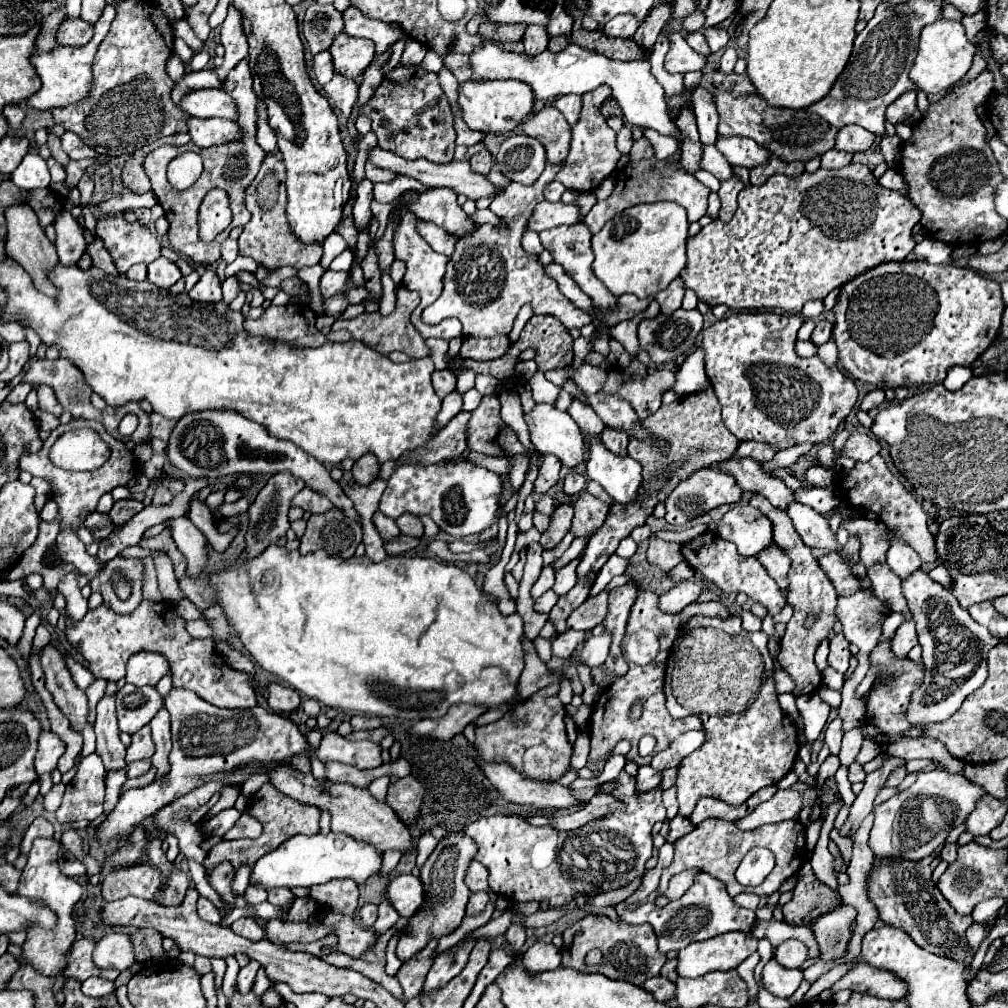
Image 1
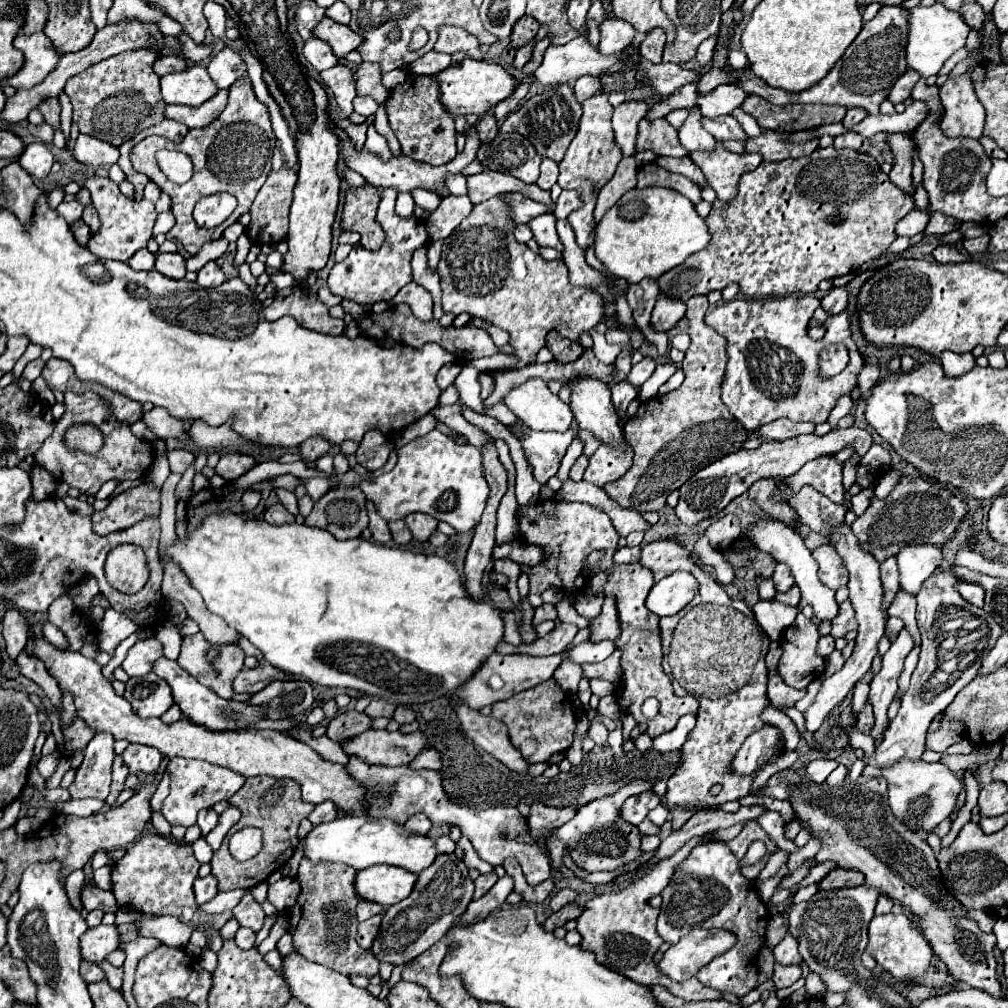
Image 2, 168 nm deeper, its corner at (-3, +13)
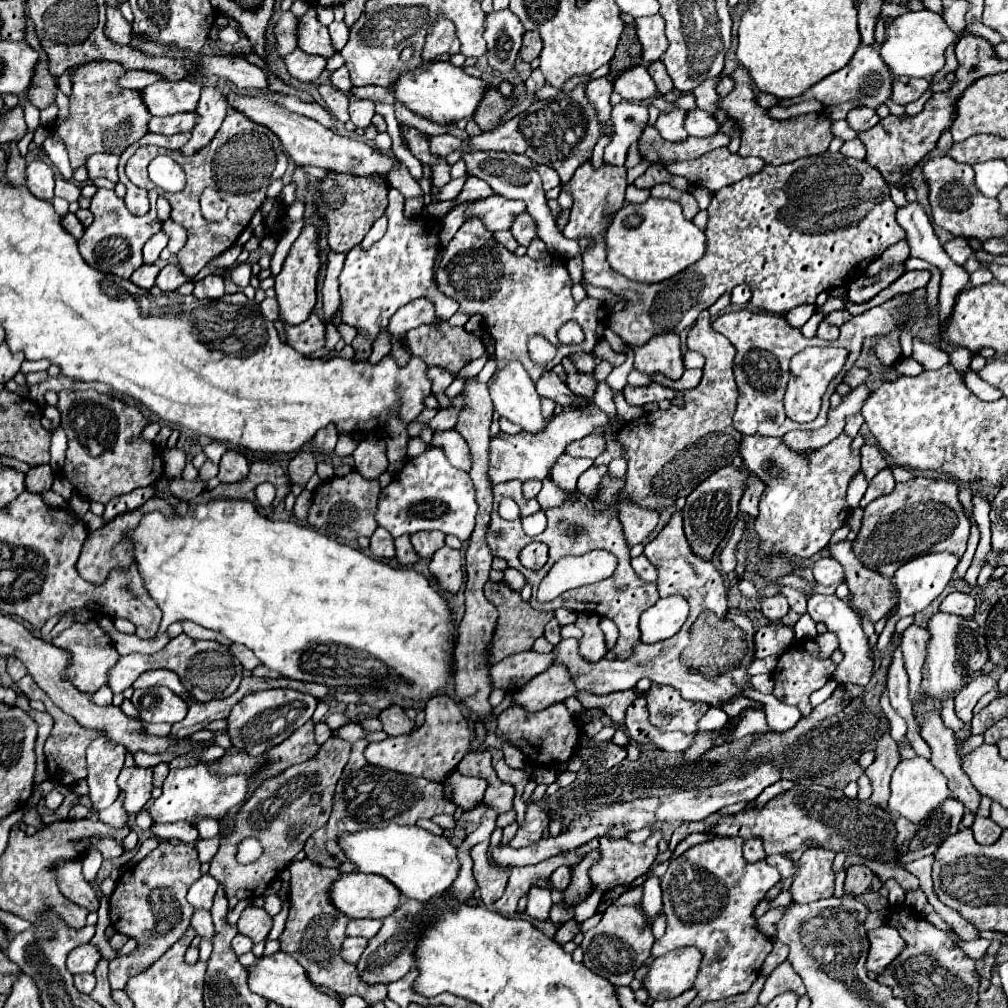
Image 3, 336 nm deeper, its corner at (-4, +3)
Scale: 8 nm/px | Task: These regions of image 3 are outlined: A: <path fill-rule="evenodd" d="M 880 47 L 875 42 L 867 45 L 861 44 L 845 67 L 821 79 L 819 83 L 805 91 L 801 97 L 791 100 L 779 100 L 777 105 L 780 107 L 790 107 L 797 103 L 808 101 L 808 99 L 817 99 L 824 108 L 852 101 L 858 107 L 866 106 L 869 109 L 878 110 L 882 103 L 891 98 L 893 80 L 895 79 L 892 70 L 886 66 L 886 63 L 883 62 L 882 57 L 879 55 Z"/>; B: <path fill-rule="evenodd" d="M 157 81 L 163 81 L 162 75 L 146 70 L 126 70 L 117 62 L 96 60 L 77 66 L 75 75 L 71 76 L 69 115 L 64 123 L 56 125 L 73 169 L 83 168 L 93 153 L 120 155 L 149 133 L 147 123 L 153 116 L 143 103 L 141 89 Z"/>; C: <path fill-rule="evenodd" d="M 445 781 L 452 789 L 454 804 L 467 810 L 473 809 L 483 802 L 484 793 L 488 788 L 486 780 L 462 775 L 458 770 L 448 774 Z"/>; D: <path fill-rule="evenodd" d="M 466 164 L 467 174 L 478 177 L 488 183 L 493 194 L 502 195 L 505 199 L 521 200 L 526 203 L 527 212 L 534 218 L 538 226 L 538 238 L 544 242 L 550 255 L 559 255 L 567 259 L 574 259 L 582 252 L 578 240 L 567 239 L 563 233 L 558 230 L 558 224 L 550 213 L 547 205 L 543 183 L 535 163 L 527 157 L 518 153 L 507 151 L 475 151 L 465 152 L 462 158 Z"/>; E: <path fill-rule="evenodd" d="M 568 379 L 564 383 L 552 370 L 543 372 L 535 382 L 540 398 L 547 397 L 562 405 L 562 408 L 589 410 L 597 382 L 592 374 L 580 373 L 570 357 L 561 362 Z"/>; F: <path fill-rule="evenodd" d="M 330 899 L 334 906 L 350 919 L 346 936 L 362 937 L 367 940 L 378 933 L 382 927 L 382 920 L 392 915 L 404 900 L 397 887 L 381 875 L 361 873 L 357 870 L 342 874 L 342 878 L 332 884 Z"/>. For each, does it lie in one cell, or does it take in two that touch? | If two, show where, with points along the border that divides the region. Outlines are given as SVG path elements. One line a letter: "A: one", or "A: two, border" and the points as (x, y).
A: one
B: two, border (126, 70), (119, 77), (118, 84), (122, 87), (140, 91)
C: one
D: one
E: two, border (565, 382), (574, 392), (590, 400)
F: two, border (350, 919), (371, 917), (381, 920)

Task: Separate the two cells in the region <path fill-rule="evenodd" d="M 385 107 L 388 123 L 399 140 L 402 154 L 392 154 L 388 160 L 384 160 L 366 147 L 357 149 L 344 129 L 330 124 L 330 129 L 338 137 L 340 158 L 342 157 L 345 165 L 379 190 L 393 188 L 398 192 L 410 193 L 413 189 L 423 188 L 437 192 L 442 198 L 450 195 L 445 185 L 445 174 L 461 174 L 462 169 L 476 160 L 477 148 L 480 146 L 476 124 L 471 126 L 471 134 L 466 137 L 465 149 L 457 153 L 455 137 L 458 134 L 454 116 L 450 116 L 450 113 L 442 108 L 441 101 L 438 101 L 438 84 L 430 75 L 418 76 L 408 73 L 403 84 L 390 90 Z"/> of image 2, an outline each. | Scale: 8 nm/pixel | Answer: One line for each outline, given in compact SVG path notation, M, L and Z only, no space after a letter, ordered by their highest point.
M408 73L403 84L390 90L385 107L388 123L399 140L402 154L435 167L448 164L456 157L455 137L458 134L454 116L450 116L438 101L438 84L433 76Z
M330 124L330 129L333 130L338 137L340 158L342 157L345 165L349 167L348 169L352 169L352 171L356 171L359 175L362 175L367 183L378 187L379 190L393 188L398 192L404 193L410 193L413 189L423 188L428 189L428 191L437 192L438 196L442 198L450 195L449 189L447 189L448 187L445 185L445 174L461 174L462 169L467 167L472 161L476 160L477 148L480 146L480 140L478 140L475 124L471 126L471 134L466 137L467 142L463 152L459 152L448 164L435 167L433 165L425 164L424 162L415 161L405 154L398 156L392 154L388 160L384 160L384 158L379 157L376 153L372 153L372 150L368 150L366 147L362 147L361 149L355 148L350 137L347 136L347 133L344 129L341 129L341 127Z

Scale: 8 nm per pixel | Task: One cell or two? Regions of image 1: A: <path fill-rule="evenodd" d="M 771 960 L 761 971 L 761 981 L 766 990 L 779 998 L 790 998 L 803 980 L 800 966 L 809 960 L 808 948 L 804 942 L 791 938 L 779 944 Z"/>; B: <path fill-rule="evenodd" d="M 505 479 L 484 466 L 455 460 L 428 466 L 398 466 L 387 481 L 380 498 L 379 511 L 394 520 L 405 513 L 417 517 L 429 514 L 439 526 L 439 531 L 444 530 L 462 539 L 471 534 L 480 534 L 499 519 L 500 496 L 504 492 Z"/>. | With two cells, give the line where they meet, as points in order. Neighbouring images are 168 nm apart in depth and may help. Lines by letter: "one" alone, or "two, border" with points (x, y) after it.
A: two, border (773, 958), (785, 967), (797, 968)
B: one

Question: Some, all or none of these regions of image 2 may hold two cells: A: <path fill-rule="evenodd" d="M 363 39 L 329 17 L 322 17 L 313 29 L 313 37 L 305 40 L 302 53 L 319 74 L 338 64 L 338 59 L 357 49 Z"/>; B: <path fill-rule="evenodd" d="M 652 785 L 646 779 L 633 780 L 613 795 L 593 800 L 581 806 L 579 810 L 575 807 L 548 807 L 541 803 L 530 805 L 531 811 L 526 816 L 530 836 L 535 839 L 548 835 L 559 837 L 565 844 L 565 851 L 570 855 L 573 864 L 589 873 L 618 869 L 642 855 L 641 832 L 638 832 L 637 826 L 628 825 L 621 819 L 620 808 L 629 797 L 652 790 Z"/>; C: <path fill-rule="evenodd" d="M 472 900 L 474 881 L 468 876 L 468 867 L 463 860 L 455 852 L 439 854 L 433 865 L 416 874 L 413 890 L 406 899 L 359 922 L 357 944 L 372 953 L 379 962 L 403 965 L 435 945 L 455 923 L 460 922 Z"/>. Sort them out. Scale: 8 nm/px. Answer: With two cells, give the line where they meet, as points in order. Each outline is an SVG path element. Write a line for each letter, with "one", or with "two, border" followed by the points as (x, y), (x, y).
A: two, border (313, 37), (315, 36), (325, 42), (338, 58)
B: two, border (576, 810), (571, 818), (548, 834)
C: two, border (383, 911), (378, 931), (368, 946), (368, 950)

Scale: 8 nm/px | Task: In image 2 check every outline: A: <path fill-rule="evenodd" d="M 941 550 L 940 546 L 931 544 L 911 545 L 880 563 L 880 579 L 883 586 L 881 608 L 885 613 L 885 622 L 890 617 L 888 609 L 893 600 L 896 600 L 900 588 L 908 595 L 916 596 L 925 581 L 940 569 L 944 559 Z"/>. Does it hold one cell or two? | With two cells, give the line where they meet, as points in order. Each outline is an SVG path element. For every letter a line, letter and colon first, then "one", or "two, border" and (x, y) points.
A: two, border (896, 556), (897, 584), (900, 587)

